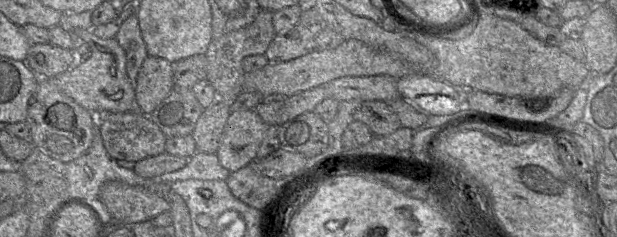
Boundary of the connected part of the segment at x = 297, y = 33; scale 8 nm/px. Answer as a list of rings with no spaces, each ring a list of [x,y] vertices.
[[[297,24],[284,34],[276,34],[264,55],[269,64],[277,64],[308,54],[314,49],[315,36]]]

